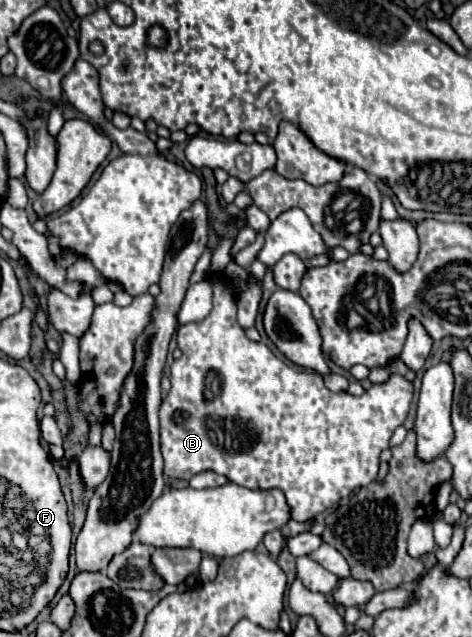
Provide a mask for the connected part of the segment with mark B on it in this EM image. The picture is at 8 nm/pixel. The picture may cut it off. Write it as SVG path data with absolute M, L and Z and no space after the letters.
M214 278L214 282L216 282L216 286L214 286L214 308L208 314L208 318L202 320L202 322L184 324L184 326L178 328L178 348L182 350L182 358L178 362L174 362L174 368L170 372L172 388L164 396L162 406L158 410L158 416L160 416L160 448L162 448L162 458L164 458L164 476L168 476L168 478L192 478L194 474L212 470L216 474L224 474L232 482L236 482L244 488L250 488L250 490L272 490L272 488L276 488L276 490L284 492L286 502L290 506L292 520L308 522L308 520L316 518L318 514L322 514L324 510L328 510L330 506L334 506L340 498L348 496L352 490L356 490L360 486L366 486L368 482L376 480L378 468L380 468L380 452L384 448L388 448L392 432L406 420L408 408L410 408L410 402L412 402L412 394L414 394L414 386L404 376L390 374L390 378L384 384L374 384L362 396L352 396L348 392L330 392L324 386L322 376L318 372L294 370L294 368L286 366L280 358L276 358L274 352L264 342L252 342L250 338L246 338L244 330L236 322L236 296L234 296L234 290L232 290L230 282L228 280L218 280L218 278Z

